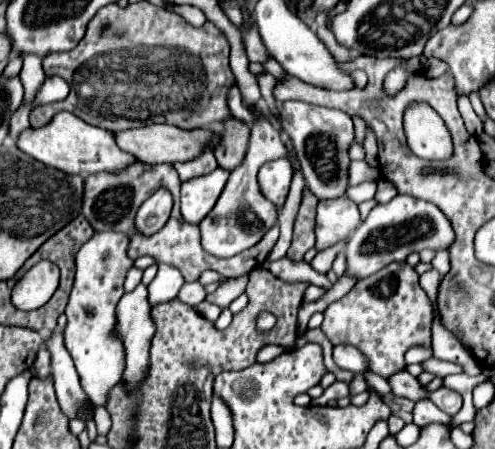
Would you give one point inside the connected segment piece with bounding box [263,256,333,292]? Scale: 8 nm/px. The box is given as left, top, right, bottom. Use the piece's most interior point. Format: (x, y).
(285, 269)

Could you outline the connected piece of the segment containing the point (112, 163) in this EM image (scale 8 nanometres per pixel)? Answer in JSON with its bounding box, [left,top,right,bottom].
[17,112,137,176]

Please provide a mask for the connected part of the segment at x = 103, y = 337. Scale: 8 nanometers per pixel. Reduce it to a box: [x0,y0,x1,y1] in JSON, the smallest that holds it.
[65,232,133,404]

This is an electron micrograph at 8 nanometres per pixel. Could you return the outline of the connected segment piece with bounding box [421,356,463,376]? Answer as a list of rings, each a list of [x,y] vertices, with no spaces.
[[[431,356],[429,360],[425,360],[421,366],[423,366],[423,370],[427,370],[427,372],[431,372],[435,376],[447,376],[447,374],[459,374],[459,372],[463,372],[461,366],[451,364],[451,362],[443,362],[443,360],[435,358],[435,356]]]

